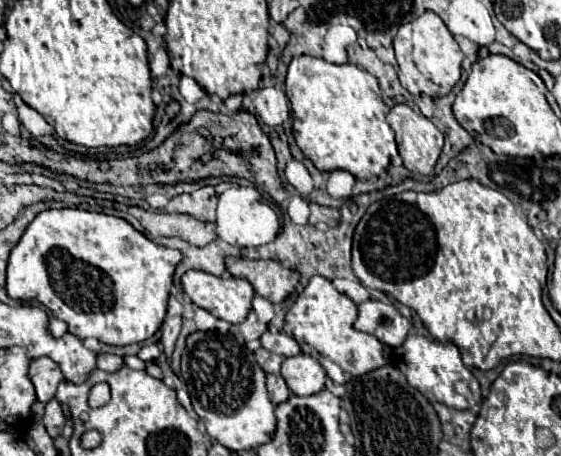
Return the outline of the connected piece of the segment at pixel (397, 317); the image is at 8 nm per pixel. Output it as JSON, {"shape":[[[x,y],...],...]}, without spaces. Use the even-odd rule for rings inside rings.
{"shape":[[[367,299],[359,305],[359,317],[355,321],[355,327],[359,331],[375,335],[381,343],[389,347],[399,347],[411,331],[411,321],[405,319],[393,303]]]}

